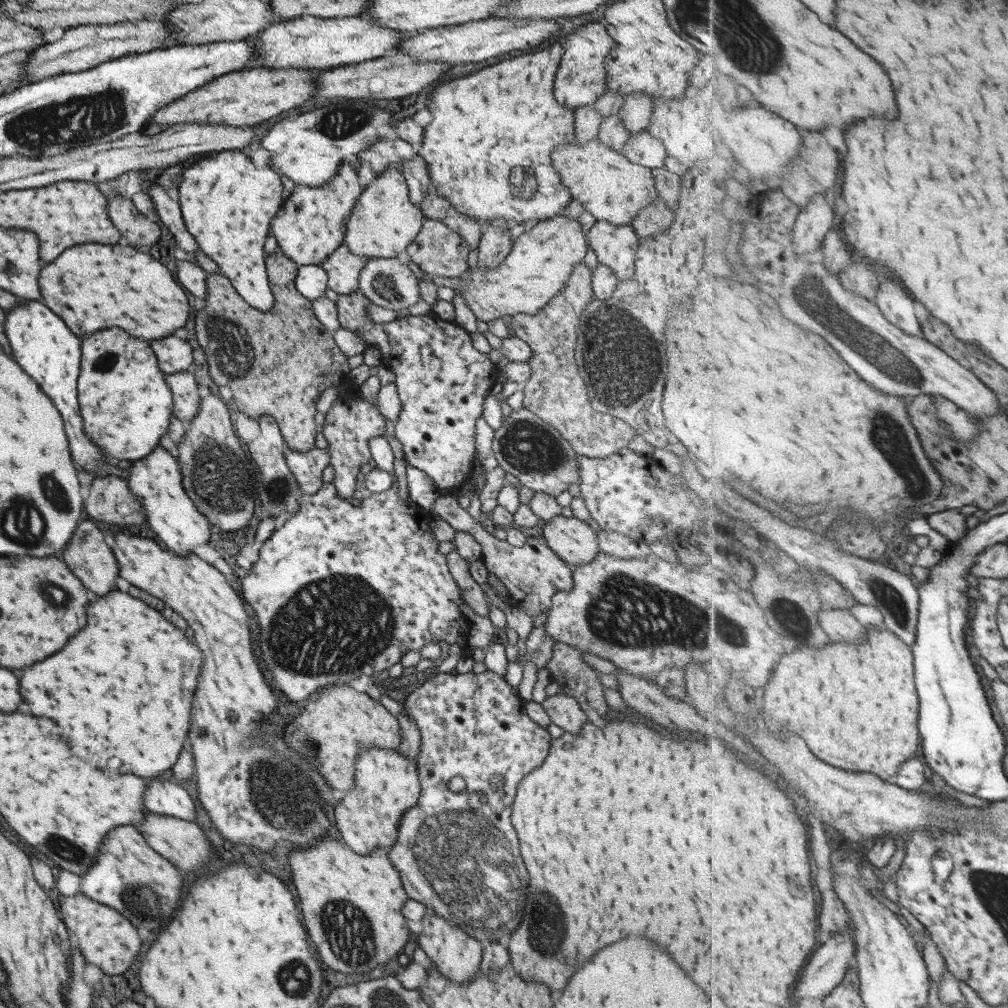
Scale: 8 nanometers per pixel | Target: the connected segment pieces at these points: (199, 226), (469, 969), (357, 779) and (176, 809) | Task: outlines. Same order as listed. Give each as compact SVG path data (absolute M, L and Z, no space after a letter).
M224 150L212 153L208 158L204 155L193 160L192 166L181 172L182 181L179 184L182 188L178 190L186 229L198 242L199 249L217 263L220 272L230 280L236 292L251 307L266 312L274 306L275 298L267 275L264 243L271 232L270 220L280 212L284 202L280 176L273 168L256 166L241 151Z
M427 908L424 918L421 920L423 930L418 935L418 944L424 950L445 976L445 979L453 980L454 983L467 983L480 972L483 946L473 936L468 936L464 929L437 915L432 908Z
M364 747L355 758L354 786L334 808L338 839L354 852L367 855L377 848L390 848L396 840L403 814L419 799L421 782L414 761L399 751Z
M160 775L150 778L143 792L144 806L154 814L173 816L182 820L195 821L194 802L182 784L162 780Z

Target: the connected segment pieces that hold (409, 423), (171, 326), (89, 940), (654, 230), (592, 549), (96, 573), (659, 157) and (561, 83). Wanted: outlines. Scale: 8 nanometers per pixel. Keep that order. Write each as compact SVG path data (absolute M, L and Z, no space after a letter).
M360 290L353 292L352 294L347 295L338 295L338 301L335 302L337 306L337 315L338 320L340 321L341 328L346 330L351 330L352 332L357 332L366 342L366 346L374 346L380 350L382 355L382 366L389 366L392 369L392 372L396 375L396 392L398 392L398 398L401 402L401 411L398 415L399 420L394 422L395 426L395 437L398 438L400 444L402 444L403 452L405 454L405 461L410 466L426 472L426 474L432 478L435 482L435 486L441 493L450 493L452 490L459 490L468 479L471 478L473 468L475 467L475 455L477 454L476 450L476 420L482 415L482 403L487 395L491 392L492 387L497 382L496 376L498 374L498 366L494 365L490 361L489 354L484 354L478 352L474 348L471 336L469 332L466 332L461 326L456 322L445 321L440 319L436 314L428 312L425 315L413 316L411 314L402 314L396 320L385 322L384 324L373 323L367 315L367 308L371 304L371 300Z
M80 244L76 248L68 248L54 262L42 268L38 284L41 301L52 312L56 312L77 337L88 336L90 332L95 333L102 328L118 326L136 338L161 339L172 335L177 328L183 328L190 314L190 295L174 282L170 270L154 260L150 254L136 252L132 246Z
M82 893L74 896L59 896L61 920L78 942L85 962L98 966L106 975L122 974L142 950L142 940L136 928L115 908L100 904Z
M656 198L646 208L640 210L636 220L632 222L632 226L642 240L642 238L645 239L652 234L658 234L658 232L666 230L670 220L672 220L672 212L668 210L666 202Z
M573 516L552 517L542 532L547 545L571 568L590 564L600 552L597 533Z
M85 519L76 525L71 539L62 551L62 560L68 566L68 569L82 582L84 587L97 596L104 596L118 590L115 584L115 578L120 574L118 562L114 557L113 550L108 547L104 541L104 536L95 523Z
M642 130L639 133L629 132L628 142L624 144L623 156L634 164L653 169L664 166L666 152L660 140L656 140L649 131Z
M600 21L588 22L562 39L563 55L554 80L554 96L560 104L574 112L576 108L595 106L597 99L606 92L605 60L612 45L612 37Z

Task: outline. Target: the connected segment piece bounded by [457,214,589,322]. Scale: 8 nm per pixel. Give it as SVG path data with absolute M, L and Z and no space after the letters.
M563 214L552 220L530 225L514 242L507 257L502 261L502 266L491 269L482 268L480 265L469 268L461 279L461 287L457 294L466 301L468 308L475 314L477 320L488 322L502 316L512 316L516 313L535 315L547 306L549 300L558 295L567 283L575 264L584 260L586 256L586 236L577 219L570 219Z

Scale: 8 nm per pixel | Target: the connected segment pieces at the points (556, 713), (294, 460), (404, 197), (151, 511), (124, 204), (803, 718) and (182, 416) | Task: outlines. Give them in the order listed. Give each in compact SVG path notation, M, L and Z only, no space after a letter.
M560 693L548 696L541 705L550 717L552 724L556 724L572 734L578 734L582 725L590 721L573 695Z
M314 447L306 452L288 448L285 449L284 458L303 494L316 494L324 484L322 480L324 469L330 464L327 448Z
M396 166L388 167L356 199L346 224L344 243L350 252L368 259L397 258L412 244L426 218L410 200L406 179Z
M163 446L154 447L150 454L143 459L135 460L126 464L129 466L127 485L136 500L141 502L142 508L145 510L147 521L150 528L158 535L158 538L166 544L168 549L176 556L192 556L196 546L204 546L210 538L211 522L207 516L200 514L198 508L195 507L193 500L187 495L182 484L182 473L180 472L179 461L177 457L172 456Z
M112 195L107 198L110 221L128 240L128 244L156 244L160 238L160 226L149 220L134 206L129 196Z
M886 626L882 630L878 628L869 630L868 638L863 643L847 643L844 640L833 641L823 647L817 646L802 646L796 652L790 652L782 658L778 670L772 676L770 682L770 690L766 690L766 718L768 724L774 730L780 728L788 728L798 732L800 736L806 738L806 742L810 744L810 748L824 758L826 762L846 768L846 770L854 770L854 772L874 773L883 777L884 780L895 780L899 772L902 771L903 764L907 763L910 759L916 758L920 744L922 744L921 732L921 695L919 694L919 687L917 684L917 668L915 665L915 649L912 645L908 644L905 640L900 639L893 631L891 632Z
M193 371L165 374L165 380L172 391L173 415L188 424L196 416L201 403Z

